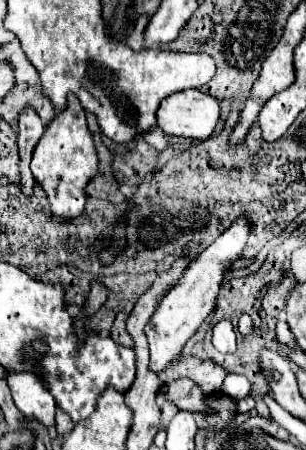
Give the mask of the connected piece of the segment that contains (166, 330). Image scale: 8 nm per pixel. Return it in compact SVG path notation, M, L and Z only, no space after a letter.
M238 219L230 229L226 229L218 241L214 241L208 249L200 253L196 261L188 265L180 281L164 295L160 305L156 307L154 315L150 317L144 333L150 345L150 371L162 373L184 349L186 341L196 333L196 329L204 323L204 319L214 311L214 303L222 285L222 279L230 265L240 257L240 251L246 245L250 233L250 225L244 219Z

